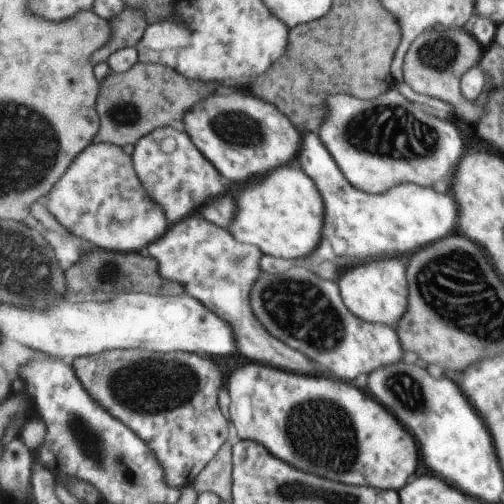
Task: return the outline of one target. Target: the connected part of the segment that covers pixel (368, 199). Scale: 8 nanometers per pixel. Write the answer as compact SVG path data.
M303 132L302 147L299 149L298 156L299 166L307 176L310 176L316 182L322 194L322 199L326 205L326 215L322 228L324 231L323 239L321 239L319 246L308 257L298 258L296 262L299 266L312 270L321 278L337 282L340 277L339 271L345 270L347 267L354 267L373 259L414 253L417 248L431 244L431 242L435 242L435 240L439 240L439 238L443 238L443 236L447 236L455 230L455 224L457 224L455 218L458 214L451 196L431 187L422 187L405 181L377 194L369 194L359 190L346 177L346 174L343 174L342 167L338 165L334 155L330 153L318 133Z

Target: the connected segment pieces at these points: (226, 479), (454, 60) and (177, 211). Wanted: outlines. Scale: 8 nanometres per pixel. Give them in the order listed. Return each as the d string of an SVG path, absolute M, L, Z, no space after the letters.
M226 442L213 461L199 474L195 488L200 493L211 491L225 502L234 502L234 447Z
M443 28L443 30L427 30L414 38L415 42L407 47L406 53L402 58L402 78L406 85L419 94L427 94L433 98L449 103L454 110L454 119L458 122L478 122L483 114L483 108L473 106L467 102L459 88L461 88L460 79L466 70L471 69L473 64L479 60L479 46L472 36L463 34L457 28Z
M173 125L146 134L135 144L132 156L139 178L147 194L165 207L171 225L198 213L207 198L218 197L225 192L218 167L201 152L186 132L175 130Z

